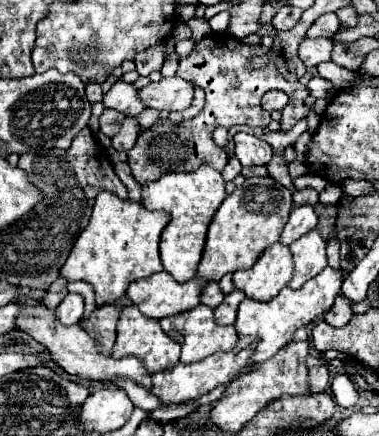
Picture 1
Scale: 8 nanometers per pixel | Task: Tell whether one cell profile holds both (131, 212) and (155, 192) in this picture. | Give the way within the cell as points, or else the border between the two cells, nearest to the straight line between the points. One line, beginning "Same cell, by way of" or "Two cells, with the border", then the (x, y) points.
Two cells, with the border (143, 204), (146, 209), (165, 211), (171, 217), (171, 221), (162, 232), (159, 242), (159, 254), (163, 270)

